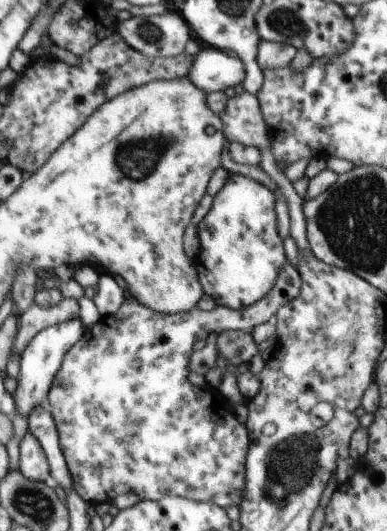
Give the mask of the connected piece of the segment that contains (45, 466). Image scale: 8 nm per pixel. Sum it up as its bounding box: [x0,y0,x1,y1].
[21,432,52,482]

